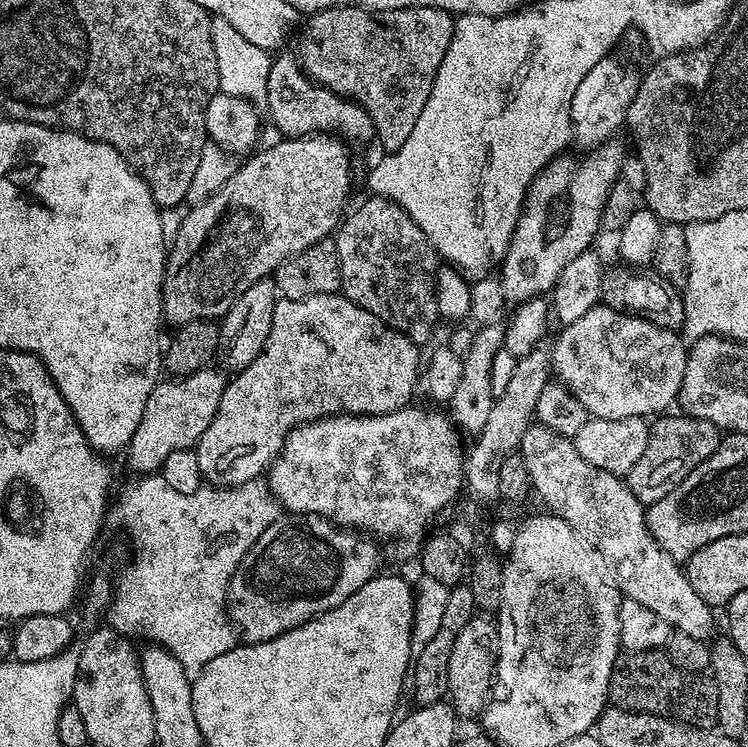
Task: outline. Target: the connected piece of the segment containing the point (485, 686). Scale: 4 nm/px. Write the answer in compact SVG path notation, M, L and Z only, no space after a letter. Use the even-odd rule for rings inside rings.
M477 614L458 630L458 638L454 638L454 650L450 650L450 674L448 675L448 696L452 709L456 711L457 717L461 721L472 720L481 715L484 707L492 694L492 681L496 675L496 649L498 641L496 639L497 621L488 614Z

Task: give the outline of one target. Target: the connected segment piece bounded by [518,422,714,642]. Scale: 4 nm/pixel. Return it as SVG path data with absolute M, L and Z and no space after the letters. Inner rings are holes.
M532 422L525 434L522 435L521 444L518 449L518 455L526 462L526 470L532 479L532 492L535 495L540 495L544 499L544 504L549 513L561 516L568 525L576 531L584 540L584 543L596 553L596 559L603 566L604 571L608 574L608 579L615 584L616 589L620 592L621 597L633 600L634 602L642 602L642 606L647 606L649 610L654 610L654 614L658 614L658 618L666 618L668 625L676 632L686 634L690 638L698 638L699 640L708 642L713 639L712 633L712 612L713 605L707 604L702 598L698 598L698 594L694 594L694 586L690 586L688 581L687 571L682 570L681 565L674 559L673 556L666 554L656 540L652 539L650 530L648 529L648 521L646 519L645 505L641 504L640 500L629 490L627 483L621 477L610 474L606 470L598 470L598 466L590 466L590 462L586 462L586 458L582 458L582 454L578 454L575 443L567 436L559 436L554 434L554 430L550 430L546 426Z

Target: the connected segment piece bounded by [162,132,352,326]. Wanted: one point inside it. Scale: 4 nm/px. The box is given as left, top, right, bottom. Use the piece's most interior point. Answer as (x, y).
(283, 199)

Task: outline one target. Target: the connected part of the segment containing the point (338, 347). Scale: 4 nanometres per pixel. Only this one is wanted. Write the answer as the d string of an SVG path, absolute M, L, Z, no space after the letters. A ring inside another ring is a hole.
M331 292L330 294L318 294L317 296L302 298L301 300L286 300L283 298L277 299L276 305L274 306L272 321L270 322L270 334L266 338L266 346L262 346L262 350L258 354L258 358L254 358L254 362L250 362L250 366L239 369L239 371L237 371L235 375L233 375L236 377L234 377L233 380L231 377L231 379L229 379L227 383L225 383L224 393L222 394L222 402L218 402L218 410L214 410L214 419L210 421L210 426L206 426L206 430L202 434L202 438L196 443L194 451L196 453L196 457L198 458L198 470L202 470L204 479L209 485L215 486L217 488L239 488L240 485L245 484L246 482L250 482L251 480L263 477L265 473L267 473L268 469L271 468L277 456L279 456L280 451L284 449L284 439L288 437L290 433L292 433L293 428L297 428L300 424L309 424L309 422L312 420L322 420L326 416L335 416L337 414L347 414L350 416L385 416L385 414L387 414L388 412L393 412L394 410L405 407L405 405L407 405L409 401L411 401L408 399L411 398L412 391L415 390L416 384L418 388L418 381L422 376L422 356L420 360L420 352L421 349L412 339L409 338L409 336L403 336L401 332L399 332L398 330L394 330L389 324L384 324L374 314L370 314L370 310L362 310L360 306L347 300L347 298L343 296L343 294Z

